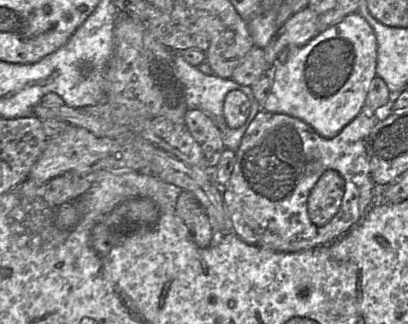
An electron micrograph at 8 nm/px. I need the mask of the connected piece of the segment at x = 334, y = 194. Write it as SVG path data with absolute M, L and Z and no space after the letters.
M326 170L309 192L308 214L316 226L324 226L338 212L345 191L345 181L335 170Z

